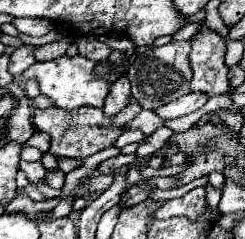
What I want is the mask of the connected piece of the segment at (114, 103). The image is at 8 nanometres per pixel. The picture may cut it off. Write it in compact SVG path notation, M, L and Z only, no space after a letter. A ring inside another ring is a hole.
M122 73L122 77L118 77L118 81L114 81L114 85L110 85L110 93L104 101L104 113L106 115L114 115L118 113L130 99L130 81L126 77L126 73Z

